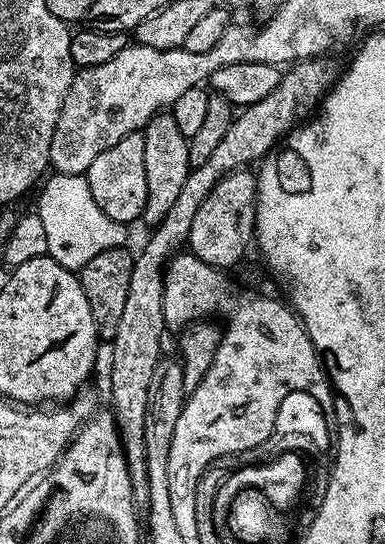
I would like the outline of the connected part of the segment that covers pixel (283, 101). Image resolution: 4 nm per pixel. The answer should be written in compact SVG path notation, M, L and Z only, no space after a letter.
M316 57L313 59L300 59L290 69L282 72L280 84L267 97L255 104L244 106L234 116L225 137L218 142L217 149L207 158L200 167L194 168L190 175L185 177L185 186L177 197L173 209L165 213L160 223L154 224L151 240L143 247L143 252L136 254L132 261L132 276L129 278L129 291L126 294L125 309L122 310L121 319L117 324L116 337L109 343L111 349L111 403L115 423L118 427L120 441L123 444L124 457L127 458L129 481L132 482L132 493L135 495L136 504L143 505L147 502L147 466L145 465L145 405L149 401L149 380L153 378L153 369L157 369L163 343L165 328L162 317L162 289L163 275L167 264L175 255L187 247L189 229L193 229L193 217L201 207L205 197L213 191L213 185L221 181L229 173L250 168L258 164L268 151L272 150L296 126L297 121L304 120L309 111L314 112L320 106L321 100L332 87L335 86L337 70L330 63L330 58Z

